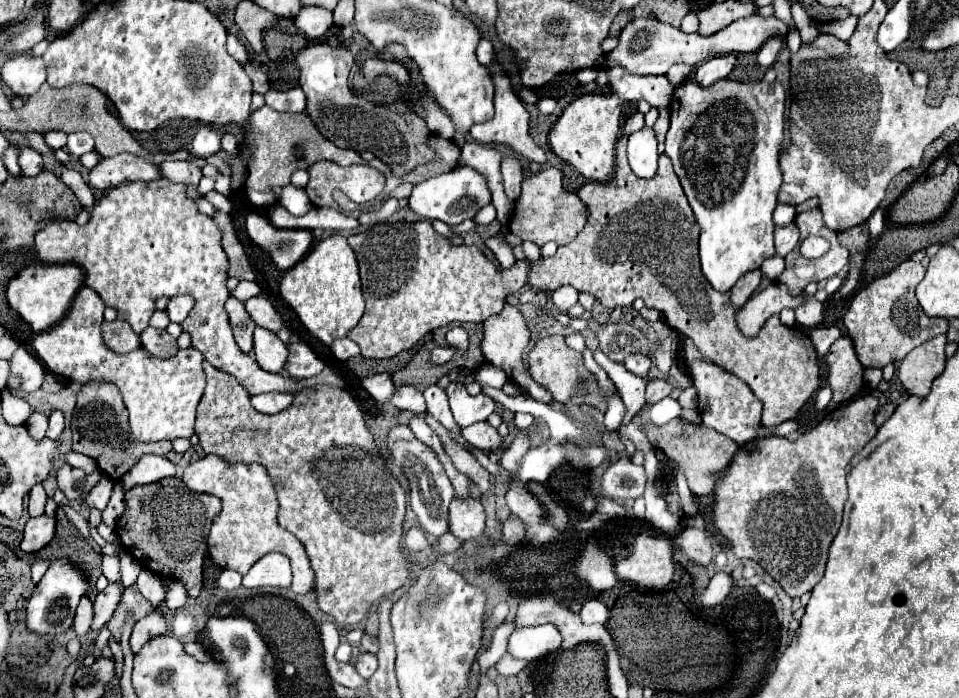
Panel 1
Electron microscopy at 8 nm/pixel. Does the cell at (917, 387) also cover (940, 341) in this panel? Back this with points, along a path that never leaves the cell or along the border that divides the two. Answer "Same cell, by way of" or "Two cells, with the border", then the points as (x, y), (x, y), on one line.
Same cell, by way of (936, 368)

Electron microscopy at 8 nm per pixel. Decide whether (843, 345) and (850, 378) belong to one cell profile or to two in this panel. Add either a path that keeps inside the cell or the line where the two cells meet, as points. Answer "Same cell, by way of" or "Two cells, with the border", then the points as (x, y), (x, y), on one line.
Same cell, by way of (842, 361)

